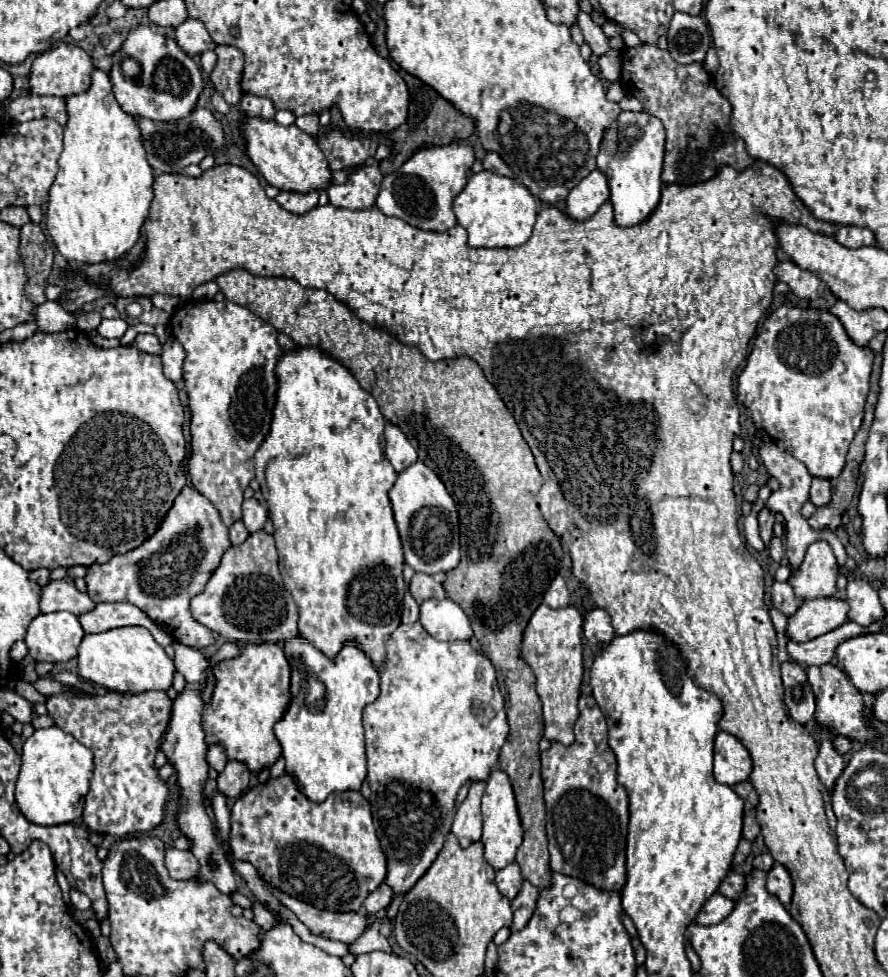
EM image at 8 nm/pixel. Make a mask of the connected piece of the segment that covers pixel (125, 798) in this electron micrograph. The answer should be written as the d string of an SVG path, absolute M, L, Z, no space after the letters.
M64 690L56 696L48 696L46 708L58 728L72 734L94 754L94 776L84 800L82 824L92 832L120 838L156 828L164 818L168 788L154 768L154 756L158 752L154 734L158 744L172 714L168 694L150 690L126 696L120 692L76 694L74 690Z

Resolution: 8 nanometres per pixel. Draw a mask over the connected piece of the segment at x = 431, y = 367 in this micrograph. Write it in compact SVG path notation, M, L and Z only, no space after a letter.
M230 270L226 274L216 276L214 280L224 294L226 300L248 306L258 318L270 322L278 332L292 338L302 348L318 348L330 358L338 360L346 366L358 384L370 392L382 416L388 424L398 426L410 444L418 452L418 460L424 464L434 464L436 474L444 482L446 490L456 500L458 516L460 516L460 550L462 560L456 570L446 572L444 590L450 600L454 600L470 618L472 630L476 640L480 642L482 652L490 658L492 666L496 666L498 686L506 700L508 724L510 734L500 750L498 764L510 776L514 796L518 802L518 812L524 828L524 842L516 854L516 862L522 870L522 878L534 884L538 890L552 886L552 870L548 858L548 840L544 828L544 792L542 792L542 778L540 778L540 750L538 742L542 738L542 702L536 694L536 680L534 672L528 664L524 664L520 648L522 648L522 634L524 628L534 614L534 610L542 604L542 596L548 590L552 578L562 566L562 546L558 536L548 528L544 522L536 494L542 486L542 476L536 468L534 456L522 438L512 414L508 412L506 404L494 390L494 386L484 378L480 366L470 358L454 358L454 360L438 360L430 362L418 352L414 346L400 344L394 336L386 334L380 328L372 328L370 324L356 318L356 314L342 302L334 300L332 294L326 290L312 290L302 288L296 280L290 278L262 278L254 276L246 270Z

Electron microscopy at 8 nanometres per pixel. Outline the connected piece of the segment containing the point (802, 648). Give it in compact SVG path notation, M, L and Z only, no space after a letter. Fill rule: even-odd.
M846 622L840 628L836 628L836 630L828 632L828 634L822 634L818 638L812 638L812 640L808 640L804 644L788 640L786 650L788 650L790 660L794 660L798 664L806 664L806 666L826 664L834 656L836 646L840 642L844 642L844 638L852 638L852 634L866 634L866 632L868 630L864 630L862 626L856 626L854 622Z

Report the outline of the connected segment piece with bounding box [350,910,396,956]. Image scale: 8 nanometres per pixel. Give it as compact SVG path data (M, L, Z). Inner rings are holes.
M380 910L380 912L376 914L376 920L374 920L372 928L368 928L368 930L350 946L350 952L352 952L352 954L358 956L358 954L372 952L372 950L380 950L380 952L386 952L386 954L396 954L396 952L392 950L392 946L388 944L388 940L386 940L382 934L378 934L382 916L384 916L384 910Z

